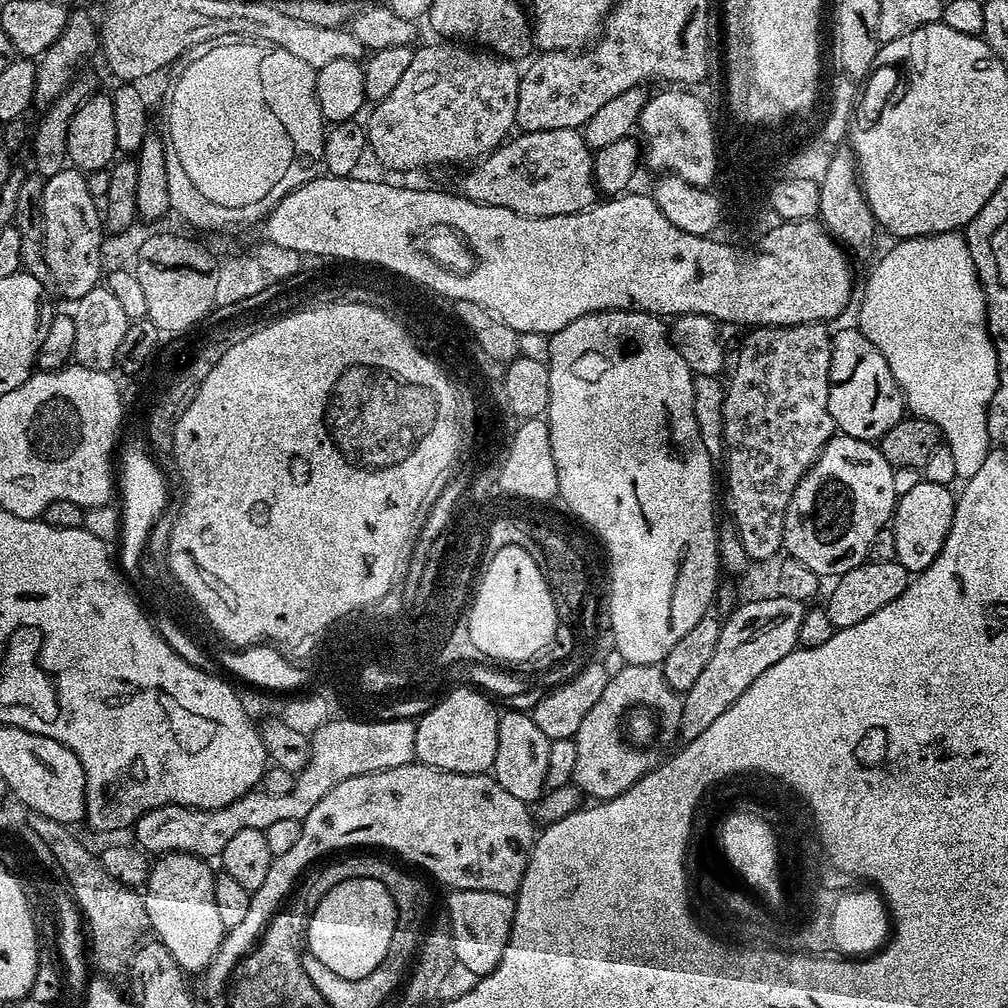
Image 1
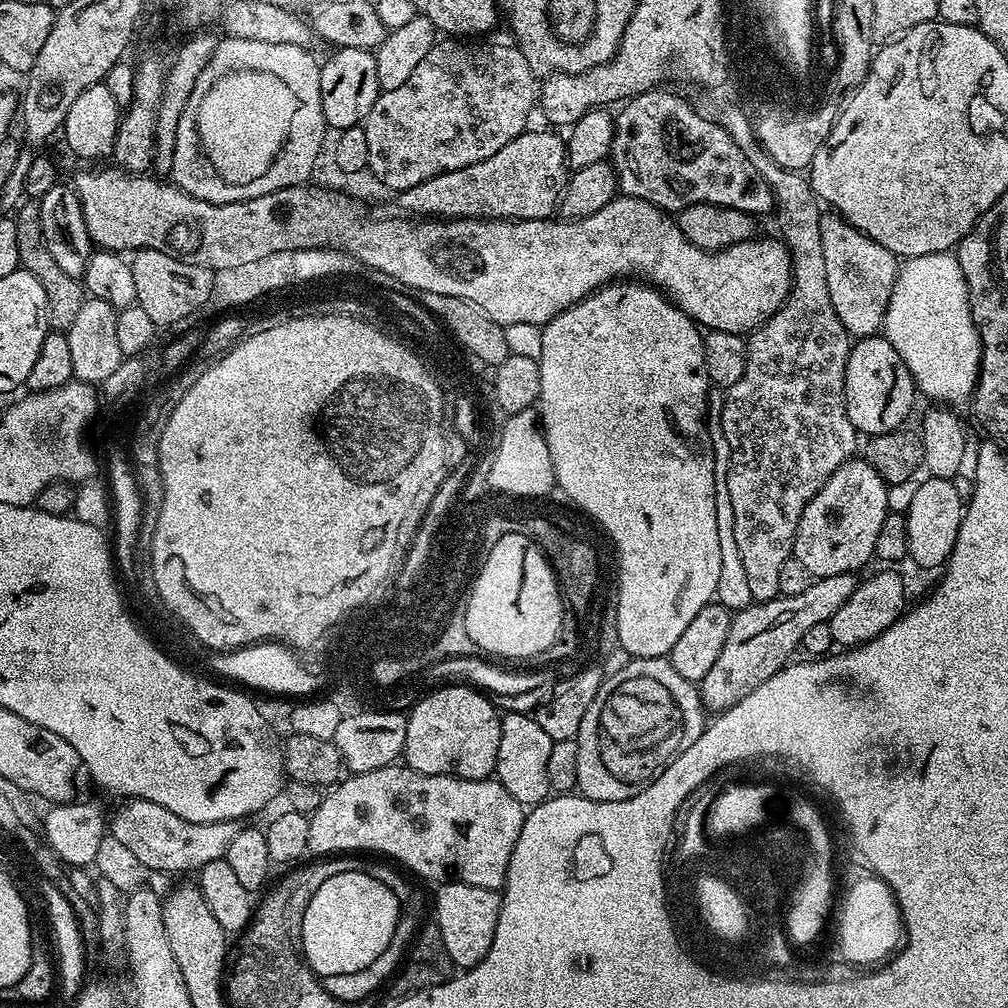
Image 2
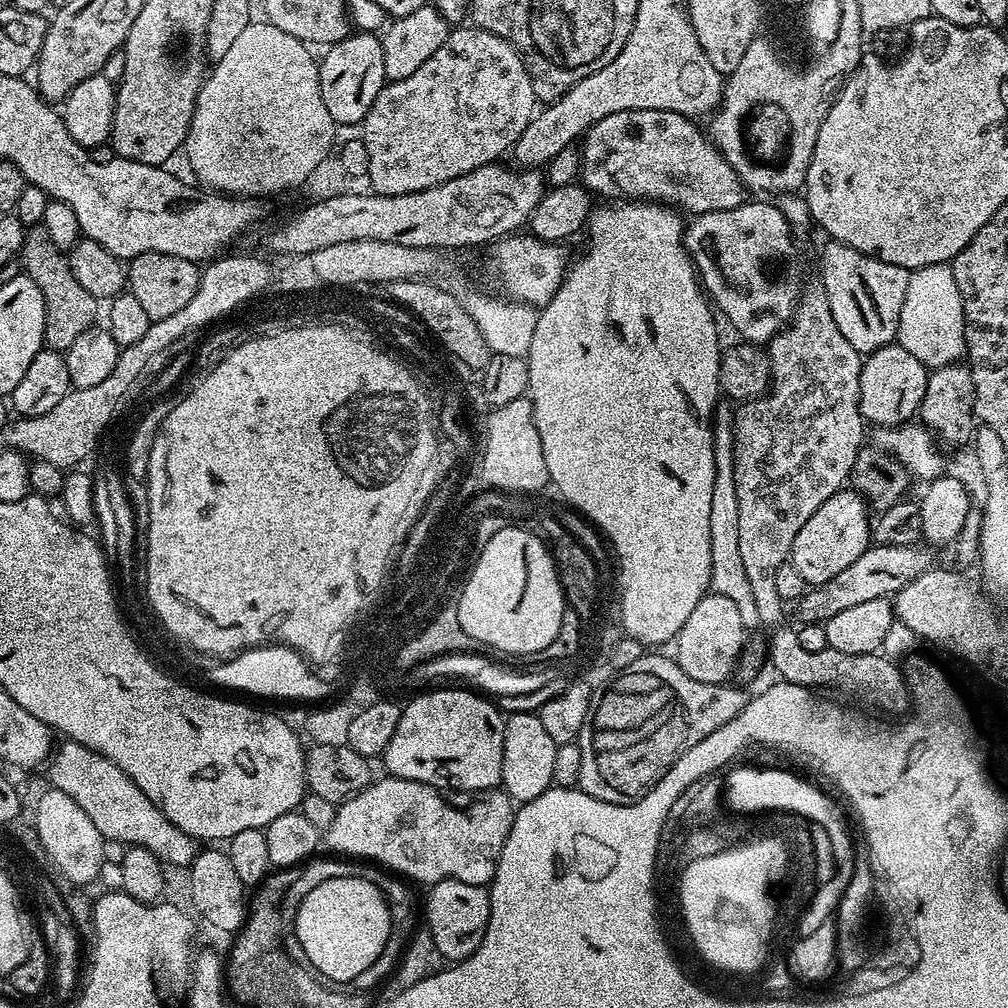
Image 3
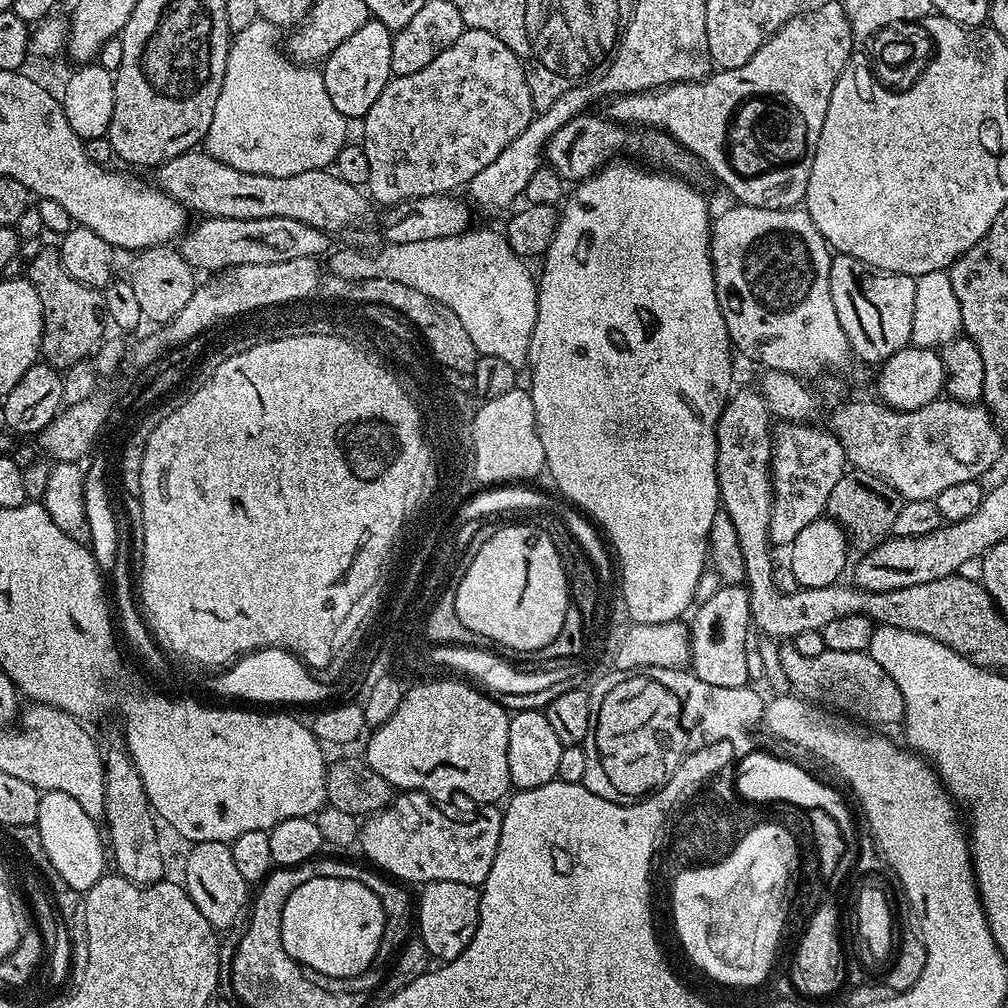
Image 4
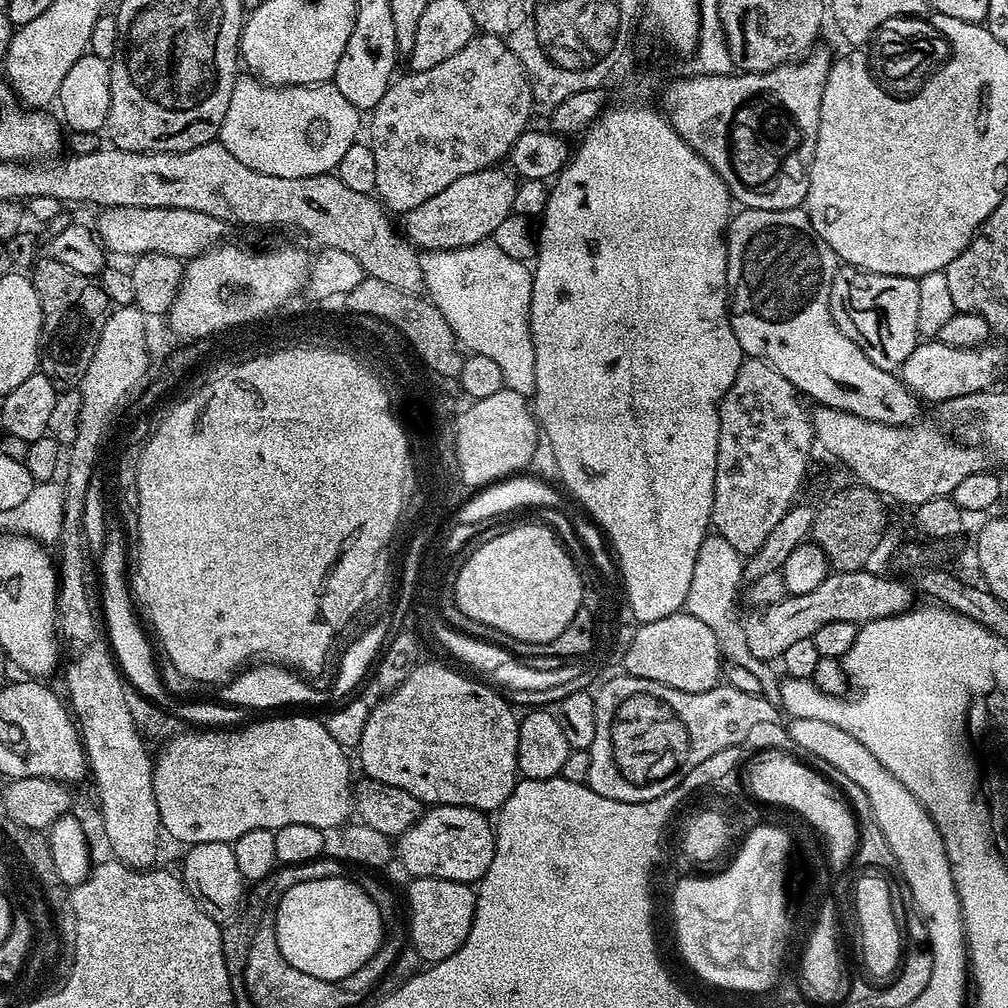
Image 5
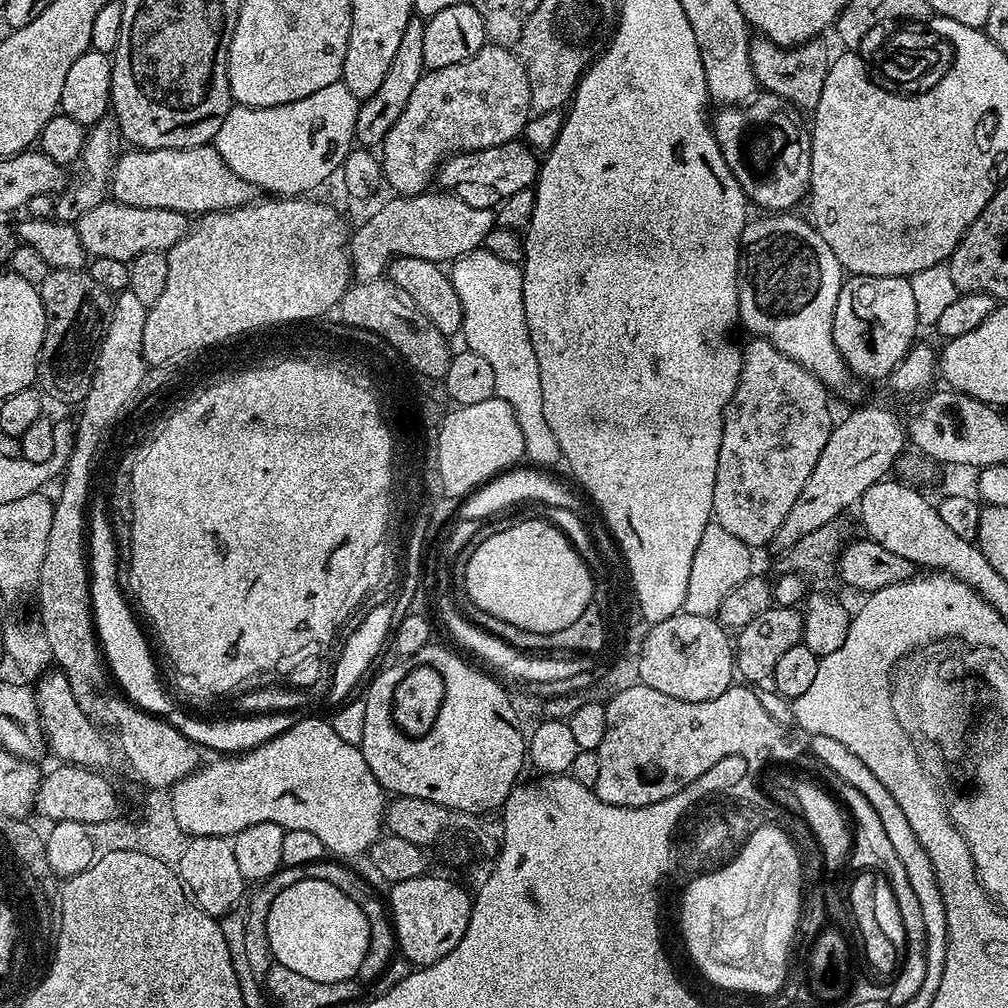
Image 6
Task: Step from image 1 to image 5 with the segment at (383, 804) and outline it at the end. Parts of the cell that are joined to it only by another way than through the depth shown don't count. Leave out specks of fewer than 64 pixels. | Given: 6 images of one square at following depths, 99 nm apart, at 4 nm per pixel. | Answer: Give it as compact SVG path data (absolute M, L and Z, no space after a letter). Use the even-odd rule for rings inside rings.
M437 804L429 807L418 822L411 824L395 841L394 847L398 864L400 860L401 866L409 872L409 877L433 876L475 885L486 874L486 870L490 870L490 862L494 862L496 834L493 821L477 808L463 808L461 804Z

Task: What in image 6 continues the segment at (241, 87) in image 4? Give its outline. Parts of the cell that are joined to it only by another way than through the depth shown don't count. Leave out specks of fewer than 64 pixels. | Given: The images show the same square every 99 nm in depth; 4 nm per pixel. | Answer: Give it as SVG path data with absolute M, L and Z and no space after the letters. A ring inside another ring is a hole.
M341 83L332 84L326 90L318 90L314 94L310 94L306 98L302 98L298 102L290 102L282 106L270 106L269 108L245 108L243 106L234 106L226 114L226 122L222 122L222 126L216 135L214 146L218 150L218 154L222 154L222 158L226 162L226 166L230 166L230 170L234 170L234 174L238 174L238 178L242 178L246 182L250 182L255 189L266 188L275 194L277 197L285 196L304 196L312 194L319 184L324 184L332 175L341 171L344 159L354 147L356 139L356 123L358 122L358 110L360 109L361 101L356 99L354 94L350 94L348 87Z

